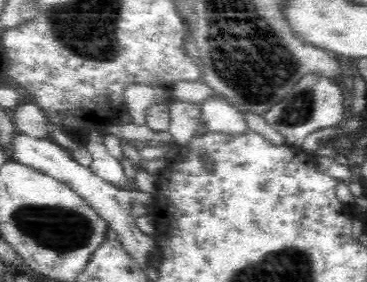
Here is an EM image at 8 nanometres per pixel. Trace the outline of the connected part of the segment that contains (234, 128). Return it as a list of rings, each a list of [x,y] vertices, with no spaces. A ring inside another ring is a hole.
[[[225,96],[206,100],[202,104],[200,115],[210,130],[216,130],[214,135],[236,139],[249,132],[244,112],[237,109]]]

